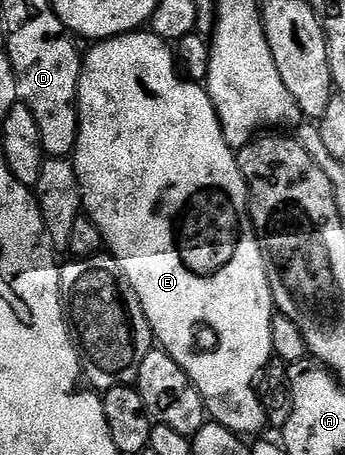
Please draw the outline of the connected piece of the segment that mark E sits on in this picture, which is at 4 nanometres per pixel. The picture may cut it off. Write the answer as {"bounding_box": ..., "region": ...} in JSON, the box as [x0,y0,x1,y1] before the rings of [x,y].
{"bounding_box":[71,32,275,436],"region":[[[134,32],[121,34],[118,38],[106,38],[98,41],[94,46],[97,47],[90,54],[86,53],[81,63],[81,79],[77,89],[77,146],[71,155],[77,173],[77,183],[81,189],[81,205],[84,213],[97,225],[104,249],[125,273],[129,287],[135,292],[160,349],[165,350],[175,360],[175,364],[183,368],[183,372],[187,372],[187,376],[201,393],[208,417],[216,425],[225,426],[238,436],[257,434],[261,429],[266,429],[267,423],[259,390],[256,385],[253,387],[253,381],[256,378],[258,381],[259,375],[274,357],[271,324],[275,307],[267,280],[263,252],[259,248],[257,234],[253,231],[253,218],[249,215],[248,181],[241,175],[236,153],[223,136],[213,101],[209,99],[208,89],[204,85],[182,77],[175,65],[175,54],[170,43],[162,38],[156,38],[152,32]]]}

